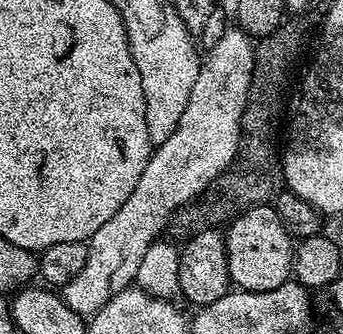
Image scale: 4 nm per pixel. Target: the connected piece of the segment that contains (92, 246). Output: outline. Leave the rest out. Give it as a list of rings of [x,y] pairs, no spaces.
[[[236,25],[226,29],[223,37],[219,37],[219,42],[215,46],[208,48],[207,54],[201,61],[199,77],[195,77],[195,85],[191,89],[191,97],[187,97],[187,109],[183,109],[183,117],[179,117],[179,125],[175,125],[175,133],[171,133],[171,137],[167,137],[167,141],[156,144],[155,150],[150,154],[147,161],[147,169],[143,169],[143,173],[139,177],[139,182],[135,184],[135,189],[131,189],[131,197],[127,197],[127,201],[123,201],[123,205],[119,205],[119,213],[115,213],[115,217],[111,217],[111,221],[106,221],[103,225],[99,225],[99,229],[95,229],[95,233],[87,241],[89,244],[87,265],[83,265],[83,269],[79,269],[79,274],[71,277],[71,281],[63,289],[65,304],[76,315],[91,317],[99,308],[107,305],[107,301],[111,301],[111,297],[115,297],[120,291],[130,286],[134,282],[137,272],[139,272],[139,263],[143,258],[143,253],[146,253],[148,247],[162,234],[160,231],[168,225],[169,218],[172,215],[174,218],[175,213],[180,212],[181,208],[188,207],[197,196],[203,194],[209,187],[209,184],[215,182],[232,165],[233,160],[237,158],[237,149],[241,145],[241,118],[249,100],[249,90],[251,89],[253,77],[254,48],[254,40]]]

